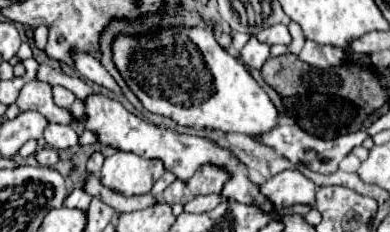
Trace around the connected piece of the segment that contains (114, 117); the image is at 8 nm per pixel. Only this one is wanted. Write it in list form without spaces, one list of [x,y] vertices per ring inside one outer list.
[[[93,93],[83,103],[85,103],[85,117],[87,117],[85,129],[95,133],[97,143],[115,147],[119,151],[131,151],[145,159],[159,159],[165,163],[165,169],[169,169],[171,173],[177,175],[177,179],[183,179],[183,181],[193,177],[195,169],[199,169],[201,165],[207,165],[207,163],[217,165],[229,173],[229,181],[225,183],[225,189],[221,189],[221,195],[225,199],[237,201],[237,203],[247,203],[247,205],[259,205],[259,209],[265,209],[265,213],[271,213],[275,209],[273,205],[269,205],[269,201],[265,201],[265,197],[261,197],[259,185],[249,179],[247,167],[229,149],[223,149],[205,137],[183,135],[183,133],[147,123],[147,121],[139,119],[137,115],[129,113],[119,101],[107,97],[103,93]]]

